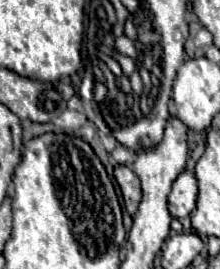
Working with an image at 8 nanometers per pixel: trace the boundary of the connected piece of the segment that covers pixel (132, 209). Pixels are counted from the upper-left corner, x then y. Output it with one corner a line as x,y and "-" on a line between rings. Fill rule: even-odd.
117,166
115,168
115,180
121,186
125,208
129,212
129,216
135,216
137,214
137,208
139,208
139,202
141,202
141,186
139,186
137,176
133,174
131,168

